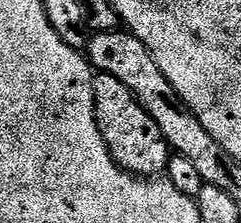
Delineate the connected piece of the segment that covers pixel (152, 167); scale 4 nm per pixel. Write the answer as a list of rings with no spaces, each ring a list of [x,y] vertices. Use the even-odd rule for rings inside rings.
[[[95,74],[93,104],[97,128],[119,167],[140,176],[159,176],[166,171],[169,147],[161,136],[161,128],[157,128],[153,116],[149,116],[149,112],[141,108],[135,93],[125,88],[125,84],[117,80],[117,76]]]

